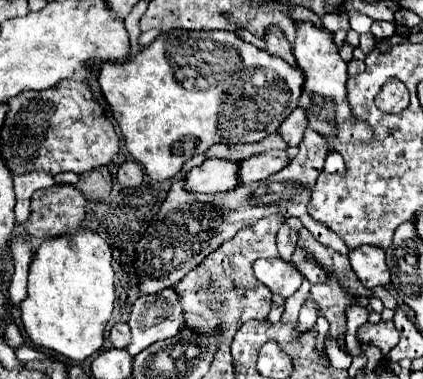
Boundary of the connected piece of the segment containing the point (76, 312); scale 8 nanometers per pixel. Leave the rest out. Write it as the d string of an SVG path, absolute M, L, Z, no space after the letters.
M81 230L73 238L59 236L37 248L29 270L29 294L21 302L21 322L33 346L81 362L103 346L113 302L111 248L99 234Z

